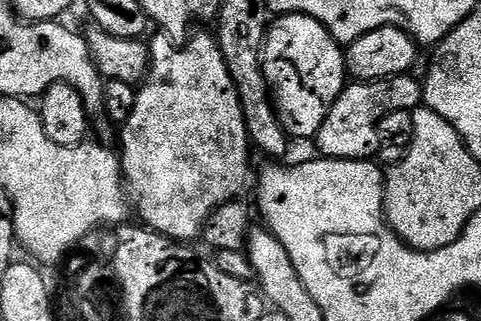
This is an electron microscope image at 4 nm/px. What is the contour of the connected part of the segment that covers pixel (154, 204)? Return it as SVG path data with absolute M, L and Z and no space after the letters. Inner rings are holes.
M197 32L182 46L176 46L170 36L164 36L162 34L156 35L157 38L155 41L150 41L151 66L147 69L146 80L138 85L133 114L129 114L129 118L121 126L123 137L119 140L120 146L123 147L123 152L121 151L123 182L127 199L132 209L137 213L137 216L139 212L140 218L144 220L140 221L150 231L159 232L161 235L170 238L170 240L180 242L192 242L191 240L195 239L198 241L202 237L204 228L207 227L207 220L214 214L215 209L221 207L223 204L234 201L238 197L235 195L247 184L247 171L251 168L251 152L253 153L251 139L249 139L245 130L245 114L241 110L241 102L239 101L239 95L235 89L233 78L225 66L225 58L219 49L218 39L212 33L210 36L207 32Z

